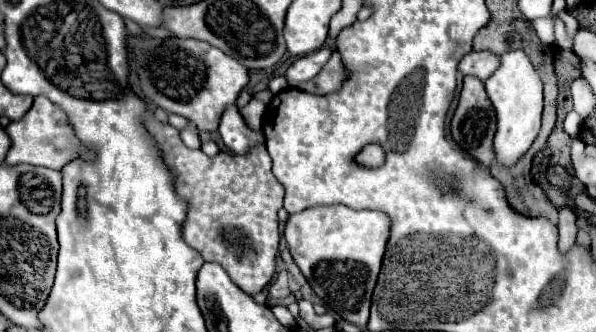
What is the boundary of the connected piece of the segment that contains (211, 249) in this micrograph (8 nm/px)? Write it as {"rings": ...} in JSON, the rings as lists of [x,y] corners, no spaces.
{"rings":[[[147,117],[145,127],[157,139],[157,143],[161,145],[165,153],[165,161],[177,175],[177,193],[181,193],[181,197],[185,197],[191,203],[189,217],[183,225],[185,243],[201,251],[205,261],[219,263],[227,271],[231,281],[239,285],[247,295],[259,293],[275,275],[275,261],[277,261],[277,251],[281,241],[277,213],[283,207],[283,193],[285,193],[283,185],[271,173],[271,157],[267,149],[261,145],[261,149],[253,149],[249,157],[221,151],[217,157],[211,159],[203,151],[185,147],[179,137],[179,131],[171,125],[165,125]]]}

